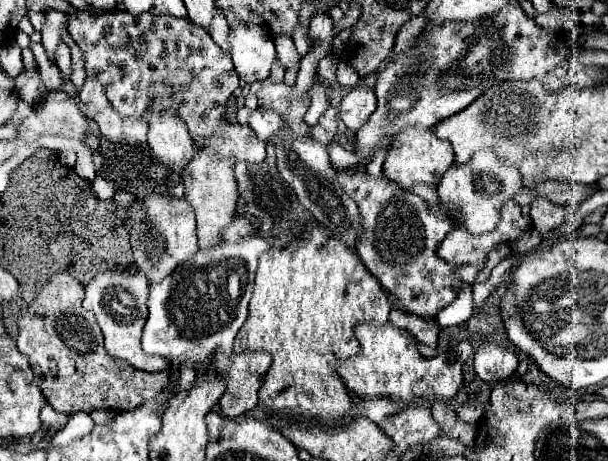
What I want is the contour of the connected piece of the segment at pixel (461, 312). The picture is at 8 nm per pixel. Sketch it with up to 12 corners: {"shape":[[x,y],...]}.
{"shape":[[472,286],[436,315],[438,325],[460,325],[473,315]]}

